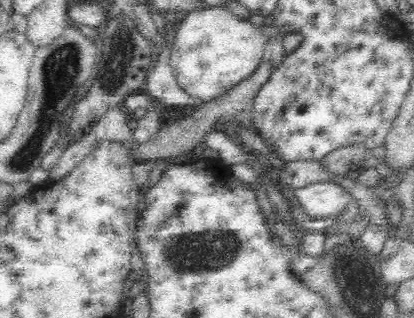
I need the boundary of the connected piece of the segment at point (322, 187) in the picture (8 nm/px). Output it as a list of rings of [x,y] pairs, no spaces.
[[[321,181],[292,191],[311,219],[335,217],[352,200],[350,192],[337,182]]]

